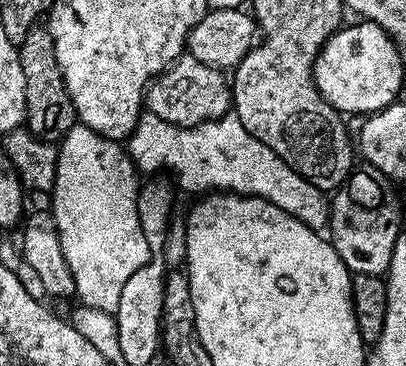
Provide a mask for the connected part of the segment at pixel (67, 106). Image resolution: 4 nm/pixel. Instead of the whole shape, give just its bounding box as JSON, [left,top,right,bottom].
[18,26,77,141]

